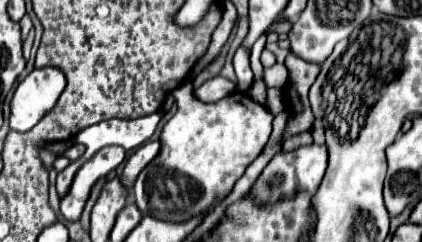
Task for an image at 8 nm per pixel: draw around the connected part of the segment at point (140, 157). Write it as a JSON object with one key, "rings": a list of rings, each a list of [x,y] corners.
{"rings":[[[149,141],[149,143],[145,143],[143,147],[139,147],[139,149],[125,161],[125,167],[123,167],[119,179],[121,179],[121,183],[125,185],[127,191],[131,191],[131,187],[133,187],[133,183],[135,183],[139,171],[141,171],[157,153],[159,153],[159,141]]]}

